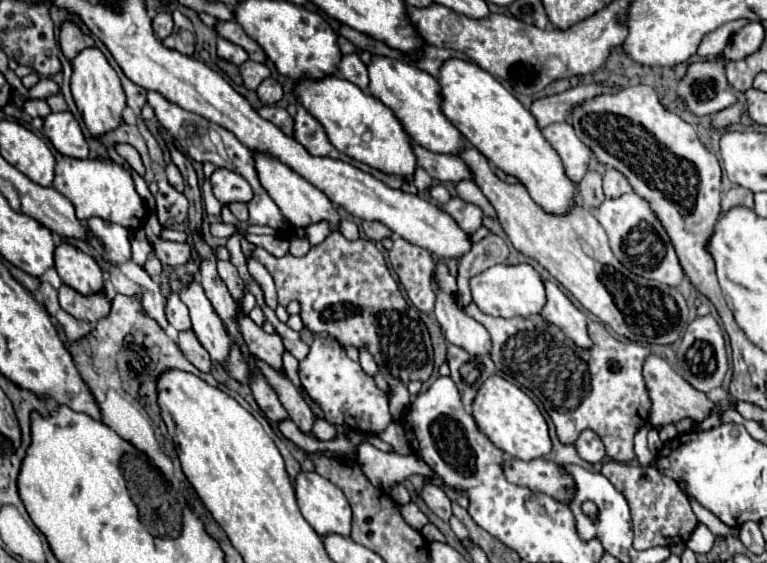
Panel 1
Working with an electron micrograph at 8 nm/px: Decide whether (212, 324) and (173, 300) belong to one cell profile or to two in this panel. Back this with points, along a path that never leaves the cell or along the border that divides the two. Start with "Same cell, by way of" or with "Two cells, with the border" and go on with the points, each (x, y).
Two cells, with the border (179, 293), (180, 299), (186, 304), (186, 307), (188, 307), (189, 309), (190, 319), (192, 322), (191, 330)

